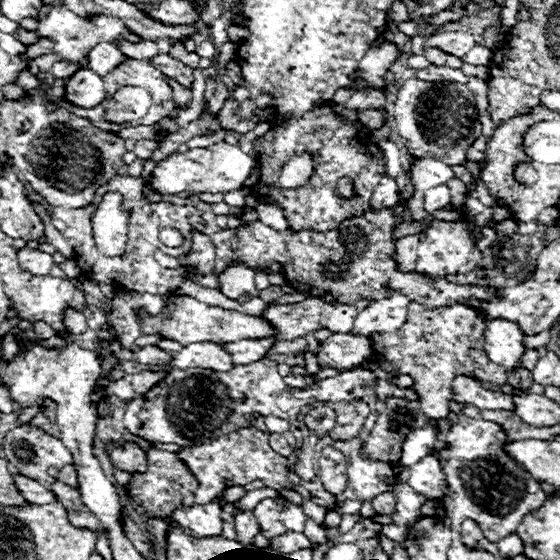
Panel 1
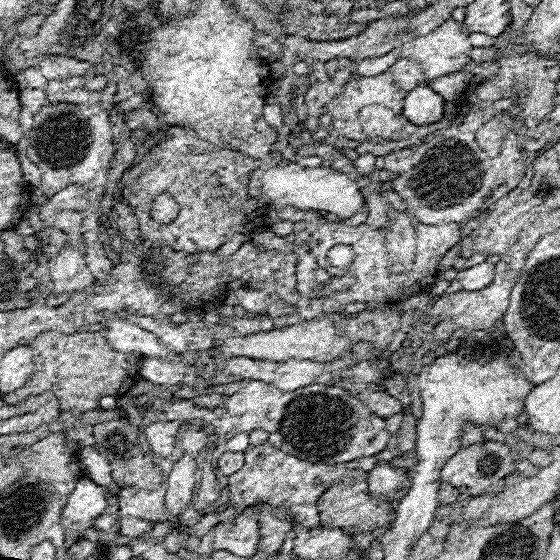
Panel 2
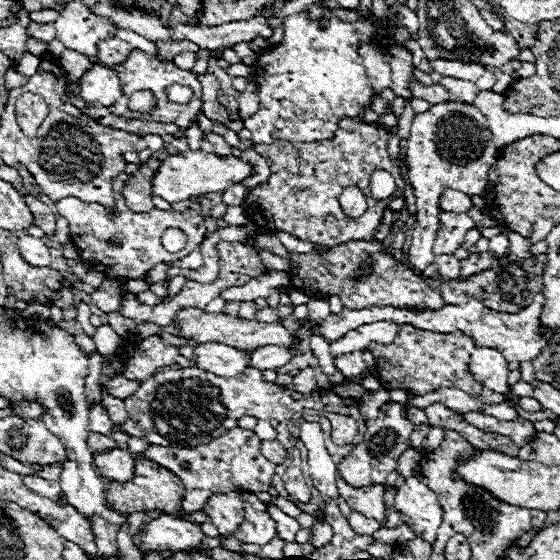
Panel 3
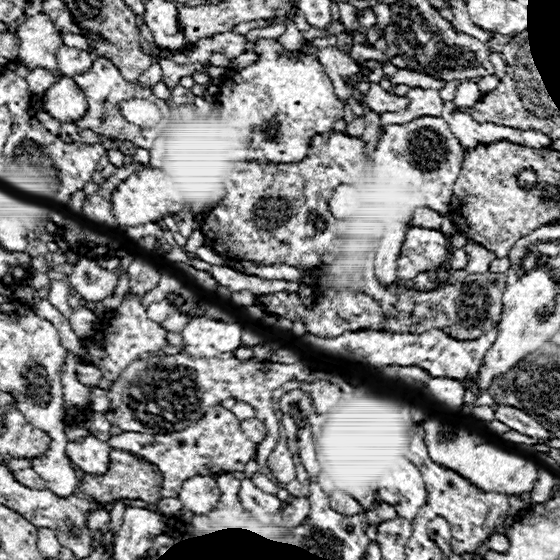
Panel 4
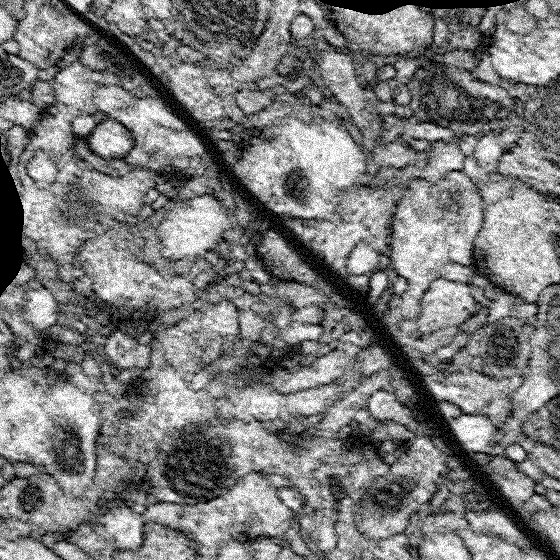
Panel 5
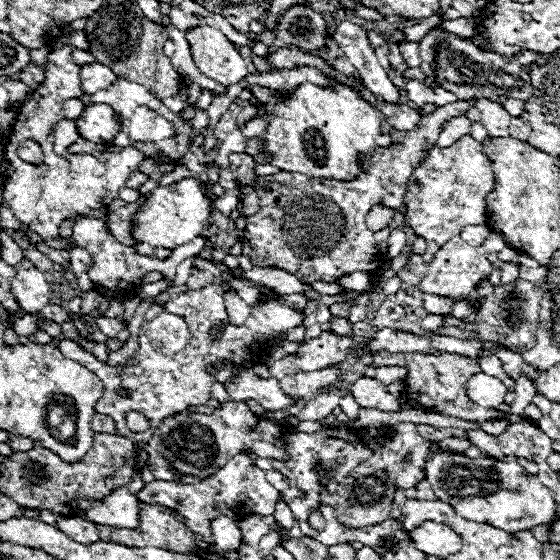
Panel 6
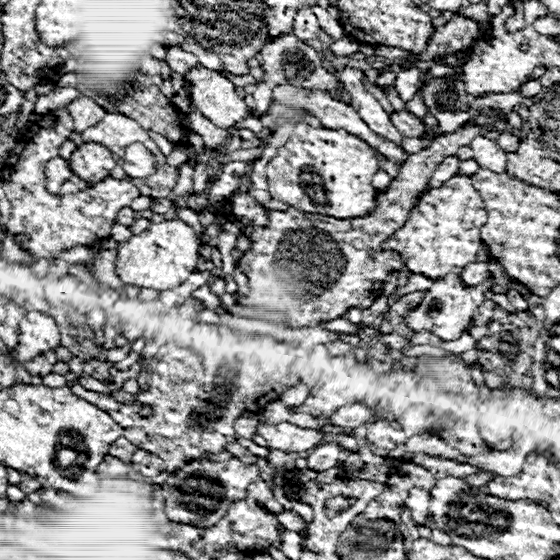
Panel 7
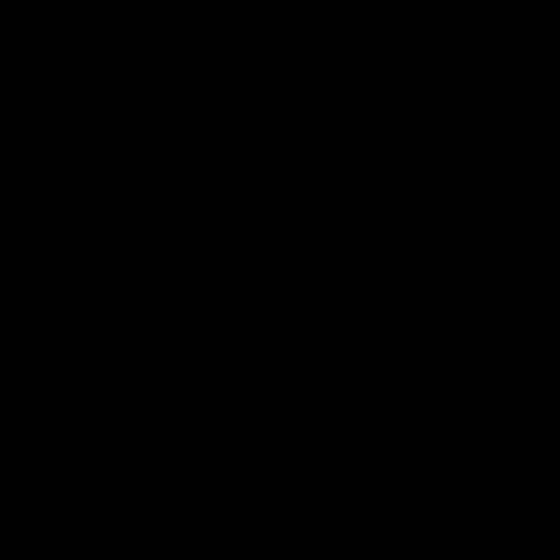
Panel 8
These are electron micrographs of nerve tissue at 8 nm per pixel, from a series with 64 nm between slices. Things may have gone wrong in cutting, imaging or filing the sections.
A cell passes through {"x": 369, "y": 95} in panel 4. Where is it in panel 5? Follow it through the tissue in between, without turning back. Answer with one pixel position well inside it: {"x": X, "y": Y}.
{"x": 392, "y": 155}

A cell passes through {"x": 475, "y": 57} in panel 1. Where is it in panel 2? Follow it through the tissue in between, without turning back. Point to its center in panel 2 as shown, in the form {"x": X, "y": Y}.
{"x": 34, "y": 79}

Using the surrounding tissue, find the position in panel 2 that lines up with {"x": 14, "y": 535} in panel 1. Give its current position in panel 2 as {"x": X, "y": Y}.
{"x": 500, "y": 551}

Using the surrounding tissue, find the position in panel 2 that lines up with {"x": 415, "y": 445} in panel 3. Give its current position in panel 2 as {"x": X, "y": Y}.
{"x": 89, "y": 448}

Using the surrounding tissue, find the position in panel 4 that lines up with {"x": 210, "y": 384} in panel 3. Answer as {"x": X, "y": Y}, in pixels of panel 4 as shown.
{"x": 190, "y": 367}

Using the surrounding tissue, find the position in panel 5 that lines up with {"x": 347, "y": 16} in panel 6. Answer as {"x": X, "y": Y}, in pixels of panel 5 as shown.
{"x": 336, "y": 53}

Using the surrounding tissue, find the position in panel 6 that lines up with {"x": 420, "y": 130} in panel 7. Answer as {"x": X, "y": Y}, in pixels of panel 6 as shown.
{"x": 425, "y": 95}

